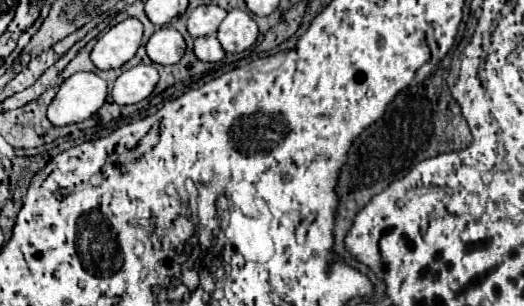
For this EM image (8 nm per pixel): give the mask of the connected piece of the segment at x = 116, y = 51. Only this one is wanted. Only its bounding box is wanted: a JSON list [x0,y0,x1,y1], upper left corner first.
[90,18,142,70]

